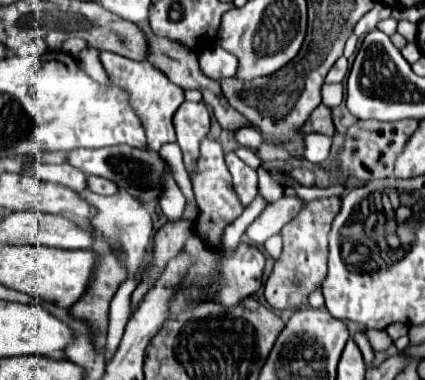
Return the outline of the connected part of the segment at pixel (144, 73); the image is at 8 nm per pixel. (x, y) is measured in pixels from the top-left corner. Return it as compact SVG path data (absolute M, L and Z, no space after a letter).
M102 51L100 61L102 61L110 81L116 85L122 85L130 93L130 105L134 105L138 109L138 115L142 117L142 125L146 125L148 147L160 149L164 143L176 141L172 115L184 101L184 89L174 85L162 71L154 69L154 65L150 65L148 61L130 61L126 57L114 55L110 51Z

